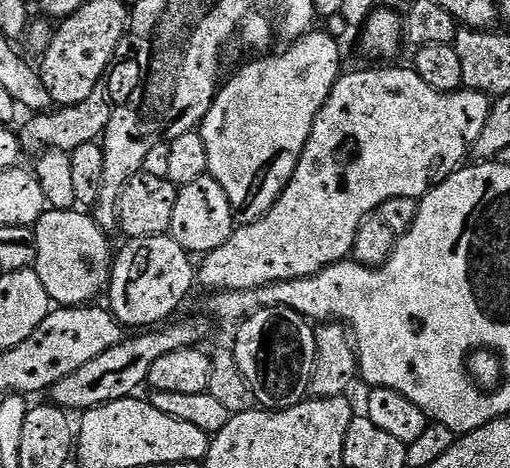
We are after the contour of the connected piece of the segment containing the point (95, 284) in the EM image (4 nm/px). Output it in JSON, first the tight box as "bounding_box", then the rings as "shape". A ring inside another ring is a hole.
{"bounding_box":[32,208,115,307],"shape":[[[48,208],[40,216],[40,220],[32,227],[36,236],[36,260],[33,270],[40,276],[40,284],[48,292],[51,303],[59,307],[85,306],[93,303],[98,293],[105,291],[110,285],[110,271],[114,269],[115,251],[110,251],[107,231],[102,230],[96,220],[81,209],[55,210]]]}

